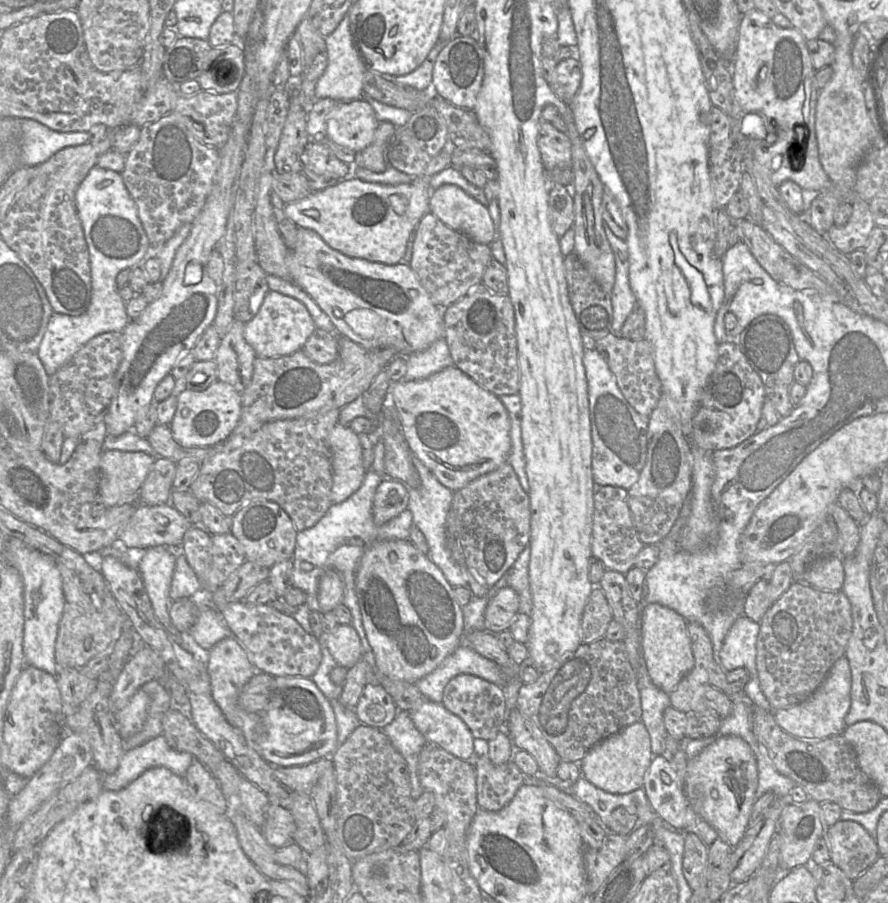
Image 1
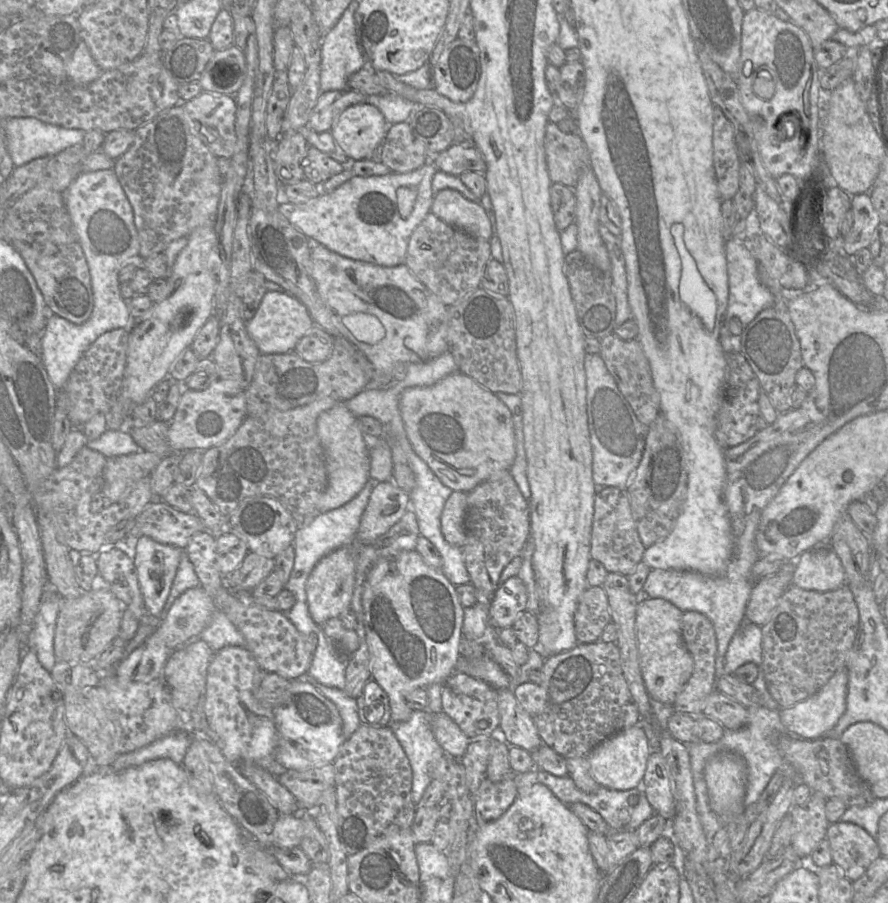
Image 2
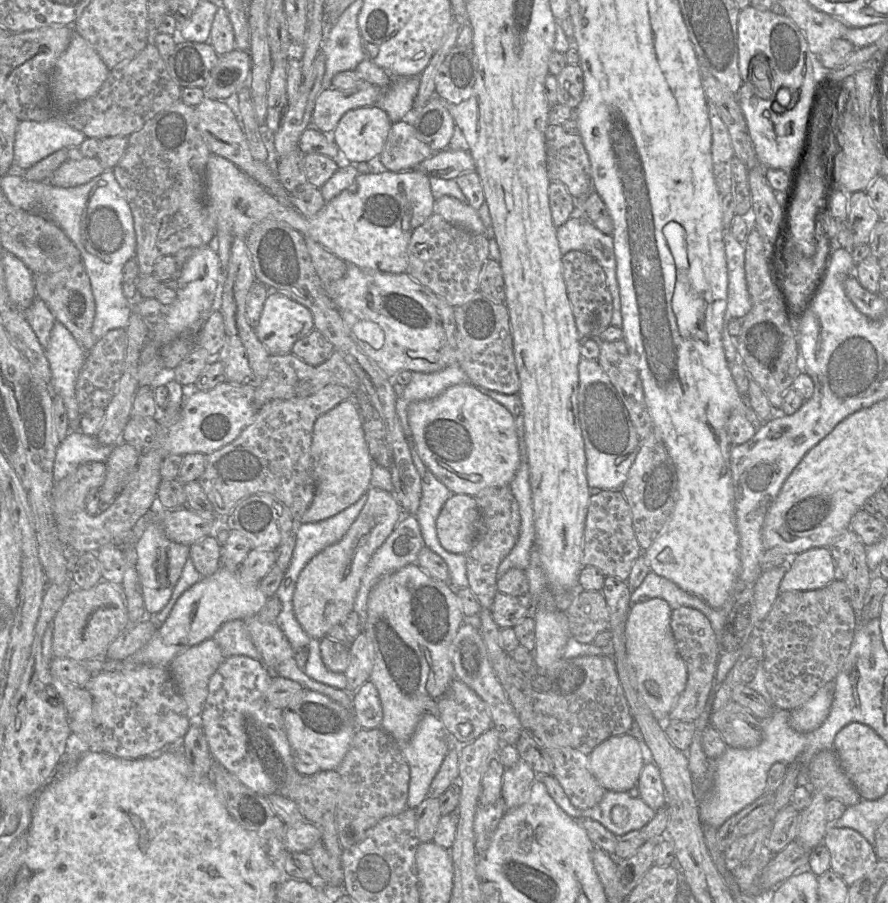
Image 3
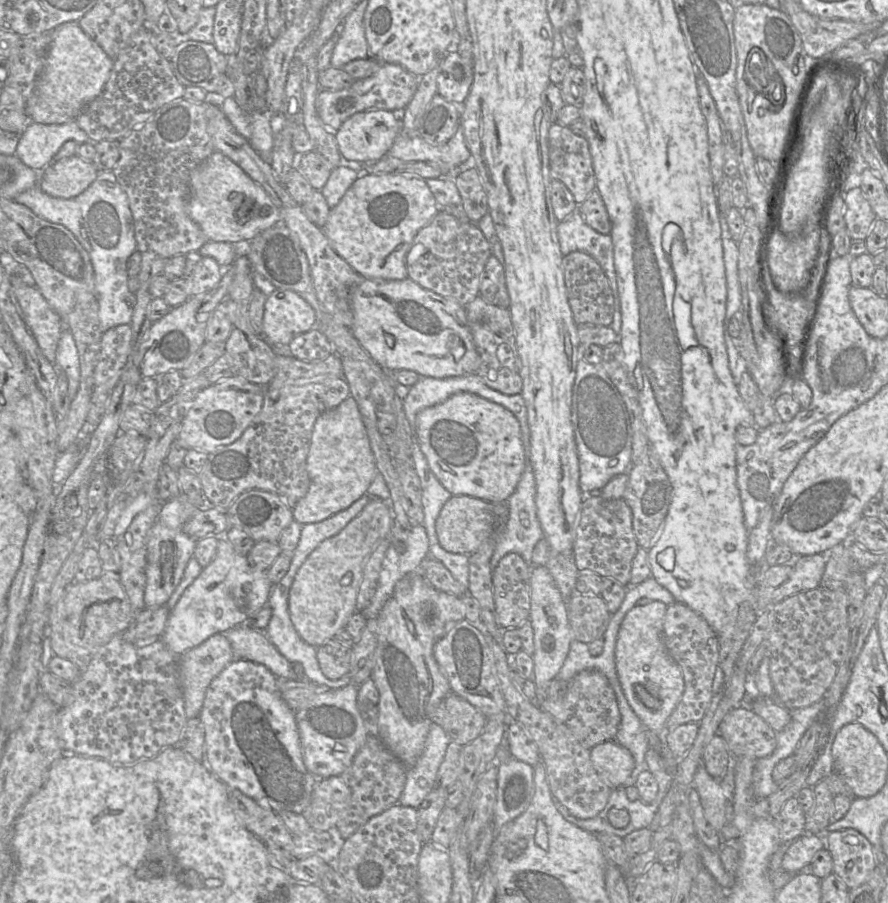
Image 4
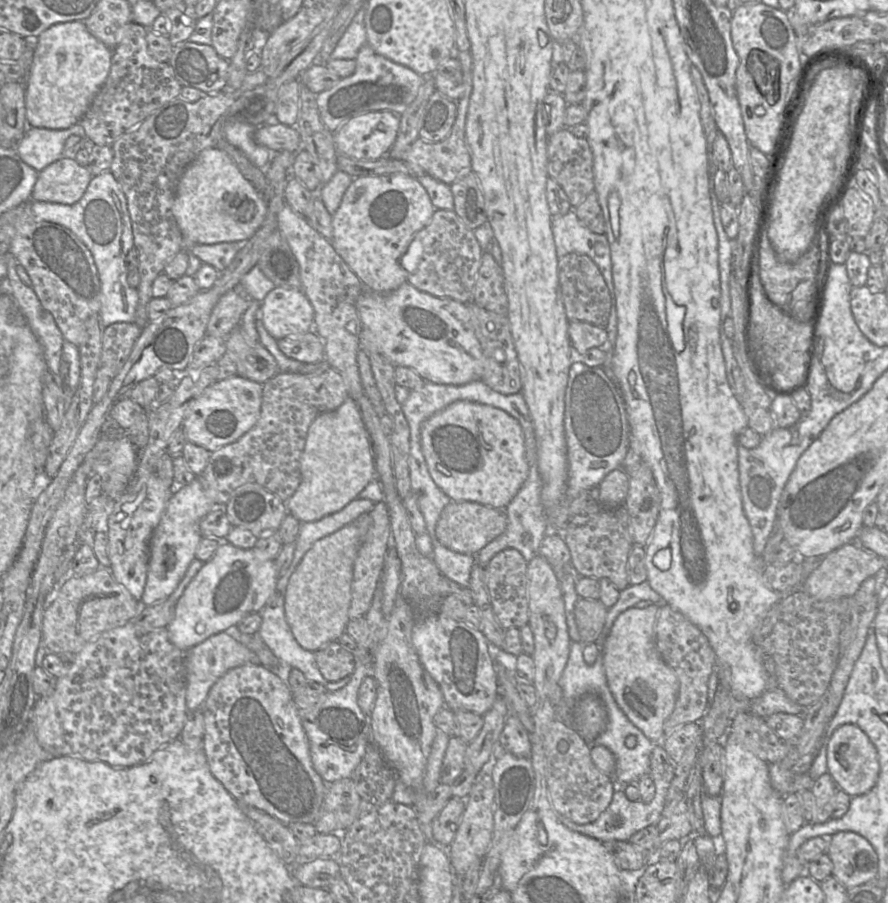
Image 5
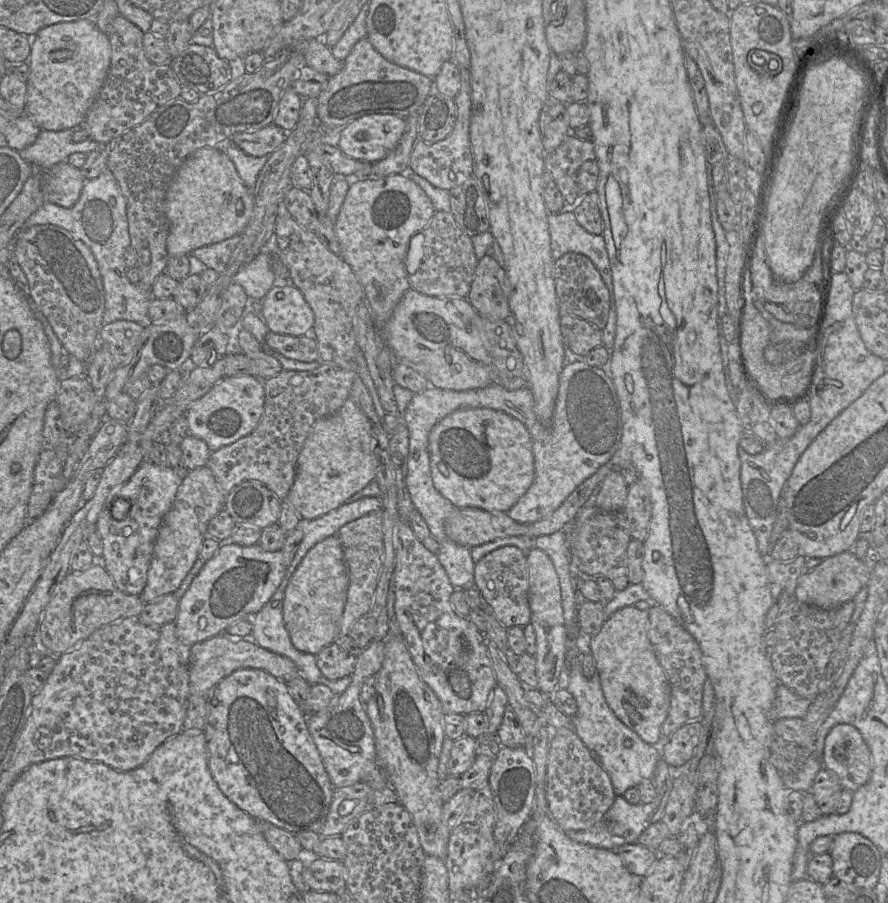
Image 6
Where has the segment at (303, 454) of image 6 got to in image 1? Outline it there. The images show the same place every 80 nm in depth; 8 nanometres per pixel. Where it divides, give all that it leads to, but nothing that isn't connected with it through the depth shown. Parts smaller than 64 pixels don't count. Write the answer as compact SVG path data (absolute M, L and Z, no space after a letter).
M337 423L330 431L331 501L341 503L356 492L366 475L362 447L358 435L349 426Z

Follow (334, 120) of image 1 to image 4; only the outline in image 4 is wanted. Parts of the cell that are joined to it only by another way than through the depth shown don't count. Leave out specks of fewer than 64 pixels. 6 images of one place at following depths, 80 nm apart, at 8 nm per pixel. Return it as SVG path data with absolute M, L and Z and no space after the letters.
M367 110L356 113L343 122L335 132L340 154L347 162L371 163L388 155L397 135L401 131L401 112Z

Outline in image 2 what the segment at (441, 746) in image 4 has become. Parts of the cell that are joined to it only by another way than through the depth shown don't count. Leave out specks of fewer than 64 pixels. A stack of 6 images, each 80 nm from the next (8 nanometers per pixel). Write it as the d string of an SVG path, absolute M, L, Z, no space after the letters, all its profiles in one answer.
M412 711L408 720L389 724L411 766L411 799L415 805L419 804L425 789L432 781L433 765L447 754L433 734L433 715L429 711Z

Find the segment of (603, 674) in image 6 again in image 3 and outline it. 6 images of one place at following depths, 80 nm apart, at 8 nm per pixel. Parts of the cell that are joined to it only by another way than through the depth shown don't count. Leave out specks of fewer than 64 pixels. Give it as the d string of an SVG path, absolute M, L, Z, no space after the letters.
M650 598L631 605L625 627L626 653L635 670L638 692L653 716L665 722L687 683L687 667L679 655L671 629L670 605L661 598Z

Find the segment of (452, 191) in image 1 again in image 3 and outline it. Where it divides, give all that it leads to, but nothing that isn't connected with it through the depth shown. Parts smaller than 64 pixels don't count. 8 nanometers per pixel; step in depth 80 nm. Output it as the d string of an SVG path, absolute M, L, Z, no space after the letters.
M443 196L437 199L434 213L441 215L447 222L474 234L486 235L487 230L478 215L478 210L452 196Z

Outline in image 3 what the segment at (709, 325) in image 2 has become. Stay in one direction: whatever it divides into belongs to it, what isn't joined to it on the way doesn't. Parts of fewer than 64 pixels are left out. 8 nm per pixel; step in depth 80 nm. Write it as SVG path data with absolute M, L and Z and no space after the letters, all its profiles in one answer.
M686 268L676 273L677 280L672 298L672 309L677 320L679 332L683 338L707 341L703 320L707 304L690 287Z

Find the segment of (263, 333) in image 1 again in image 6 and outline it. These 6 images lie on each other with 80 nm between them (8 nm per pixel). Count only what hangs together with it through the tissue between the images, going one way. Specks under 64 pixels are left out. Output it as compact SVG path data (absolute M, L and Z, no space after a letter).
M294 285L273 286L262 300L262 319L269 331L303 336L313 330L314 313Z

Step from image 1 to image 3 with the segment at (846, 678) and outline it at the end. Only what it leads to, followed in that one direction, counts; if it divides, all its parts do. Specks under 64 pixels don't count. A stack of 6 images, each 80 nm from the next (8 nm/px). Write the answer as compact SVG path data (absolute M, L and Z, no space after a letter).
M835 681L825 684L809 701L791 711L790 726L798 732L811 732L827 718L835 693Z

